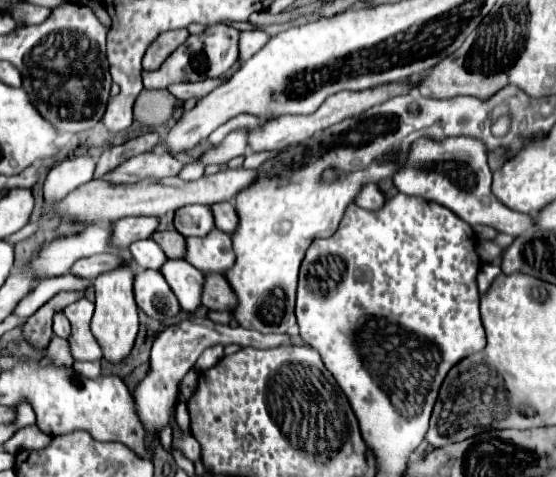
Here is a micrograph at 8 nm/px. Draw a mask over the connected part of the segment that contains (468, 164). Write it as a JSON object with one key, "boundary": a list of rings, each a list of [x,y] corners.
{"boundary":[[[421,137],[415,141],[407,153],[407,163],[395,173],[395,185],[405,195],[419,195],[427,201],[445,205],[469,225],[491,225],[499,233],[519,233],[533,229],[533,217],[507,209],[491,193],[491,169],[487,165],[487,147],[475,137],[449,137],[443,141],[433,141]]]}

